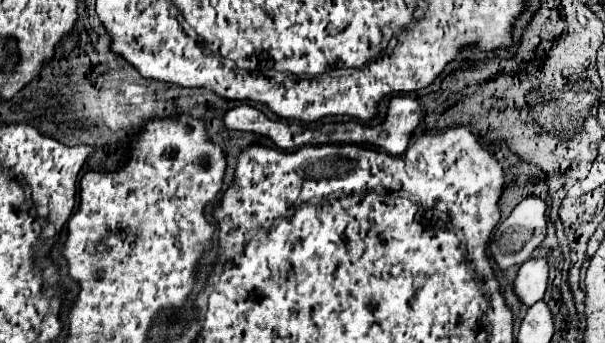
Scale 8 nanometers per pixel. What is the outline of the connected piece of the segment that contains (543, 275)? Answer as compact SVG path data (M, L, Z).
M543 257L529 259L519 267L517 277L513 281L513 293L525 307L531 307L543 299L543 293L547 289L547 275L549 267Z

